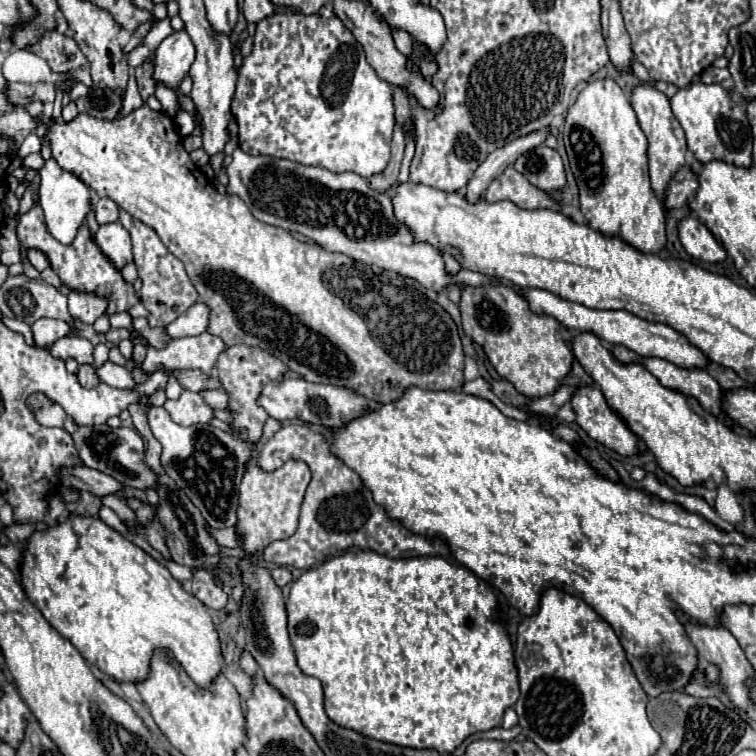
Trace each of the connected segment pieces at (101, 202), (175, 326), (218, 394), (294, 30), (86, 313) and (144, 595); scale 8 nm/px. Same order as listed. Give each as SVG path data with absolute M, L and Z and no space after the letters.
M99 198L95 204L95 214L99 224L109 224L119 220L119 206L111 198Z
M193 304L185 314L181 314L177 320L173 320L165 332L171 338L183 338L183 336L197 336L207 330L209 324L209 308L207 304Z
M207 390L207 392L199 392L203 396L203 400L211 406L211 408L227 408L227 398L225 398L225 392L223 390Z
M283 12L283 14L273 14L265 20L261 20L257 24L257 32L255 32L253 52L247 58L243 58L243 66L239 66L239 80L237 80L237 90L235 90L235 96L233 96L231 110L233 110L233 114L237 112L235 120L237 120L237 126L239 126L239 146L241 146L243 152L247 152L251 156L267 154L267 156L275 156L275 158L295 160L295 162L307 164L307 166L323 166L331 172L351 170L351 172L357 172L363 178L371 178L371 176L383 172L383 168L387 166L389 144L391 144L391 136L393 136L393 128L395 128L393 88L387 82L377 78L375 70L365 60L363 46L355 40L355 36L349 32L349 28L335 16L323 18L319 14L303 16L303 14L295 14L295 12Z
M71 292L69 296L69 312L73 314L73 318L85 322L85 324L93 324L107 308L107 302L99 296L93 294L83 294L83 292Z
M71 514L67 522L59 522L43 532L33 532L23 554L21 572L27 598L37 604L47 622L63 638L71 640L89 664L95 664L117 682L137 684L147 680L151 656L157 648L171 650L173 658L199 688L209 688L225 668L219 634L211 622L209 610L189 594L163 564L123 538L117 530L109 528L103 520Z

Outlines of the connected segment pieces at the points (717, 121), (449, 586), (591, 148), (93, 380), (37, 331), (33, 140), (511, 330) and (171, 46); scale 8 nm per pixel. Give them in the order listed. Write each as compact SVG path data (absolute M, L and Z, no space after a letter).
M695 82L679 90L671 98L671 108L673 108L675 118L679 120L679 124L685 130L687 148L693 152L693 156L699 162L705 164L711 160L721 160L721 162L741 166L741 168L749 168L753 164L751 124L745 116L745 108L733 102L725 88L721 88L719 84Z
M351 550L341 556L335 556L321 566L315 566L303 572L291 586L291 594L287 600L287 616L289 616L289 636L295 648L297 664L303 674L315 676L321 680L325 690L325 712L327 716L343 726L351 728L367 738L375 738L381 742L407 746L407 748L435 748L441 754L451 754L465 738L475 732L485 732L501 726L503 712L513 706L519 698L519 680L517 666L513 658L513 648L509 636L505 632L503 622L497 612L497 596L495 592L477 578L471 570L459 566L453 560L443 556L419 556L419 558L387 558L371 550Z
M615 80L583 86L567 112L563 140L571 172L579 186L579 208L587 224L603 236L615 236L639 252L659 254L665 248L665 208L653 194L647 174L647 138Z
M79 366L77 378L79 378L79 384L83 388L95 388L99 384L99 378L97 378L97 374L95 374L95 370L91 366Z
M39 318L33 324L33 336L35 344L39 348L49 348L55 340L63 338L69 334L69 324L65 320L55 320L55 318Z
M33 132L33 134L29 134L29 136L23 140L23 144L21 144L21 148L19 148L19 156L25 158L25 156L29 156L29 154L33 154L33 152L39 152L39 150L41 150L41 138Z
M497 284L485 288L465 286L459 304L463 316L463 330L477 342L497 374L511 382L515 390L527 398L543 398L553 394L561 380L571 372L573 350L571 332L567 332L555 318L533 314L527 300L517 294L513 286Z
M185 30L173 32L161 42L155 50L155 84L163 84L171 90L177 90L183 78L189 74L189 66L195 60L195 46Z

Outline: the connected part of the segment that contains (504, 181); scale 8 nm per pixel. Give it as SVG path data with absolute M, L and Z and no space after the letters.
M509 166L499 178L495 178L489 188L483 194L483 200L487 202L499 202L499 200L511 200L519 208L535 210L535 208L557 208L559 202L555 202L547 192L535 188L523 174L519 174L513 166Z

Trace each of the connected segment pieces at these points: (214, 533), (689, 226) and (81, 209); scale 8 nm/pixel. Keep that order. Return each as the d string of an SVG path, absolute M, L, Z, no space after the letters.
M205 526L205 528L207 528L207 534L217 540L219 546L229 546L229 548L239 546L239 534L233 528L219 528L219 530L215 530L211 526Z
M695 216L681 220L679 238L687 254L697 260L713 264L713 262L723 262L727 258L727 252L721 246L721 242L715 240L709 228L703 222L699 222Z
M49 158L47 164L43 166L43 170L39 172L41 176L41 188L39 188L39 198L41 198L41 206L45 212L45 222L47 228L51 232L53 238L57 238L61 244L71 244L77 228L85 222L87 212L91 210L91 194L87 184L83 184L83 180L79 180L79 176L75 176L73 172L67 172L63 168L59 168L55 158Z

